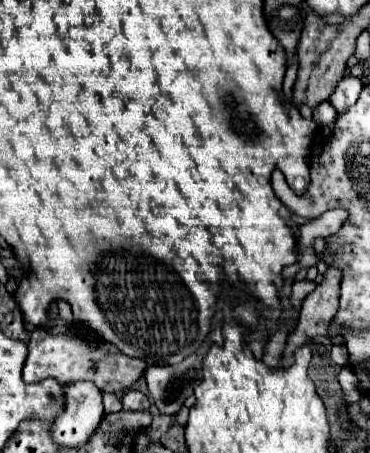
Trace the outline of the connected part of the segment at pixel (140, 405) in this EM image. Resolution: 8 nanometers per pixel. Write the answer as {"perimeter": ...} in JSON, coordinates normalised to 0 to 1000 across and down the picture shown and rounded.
{"perimeter":[[[346,863],[330,876],[330,903],[341,907],[400,907],[400,898],[405,898],[405,881],[378,863]]]}

